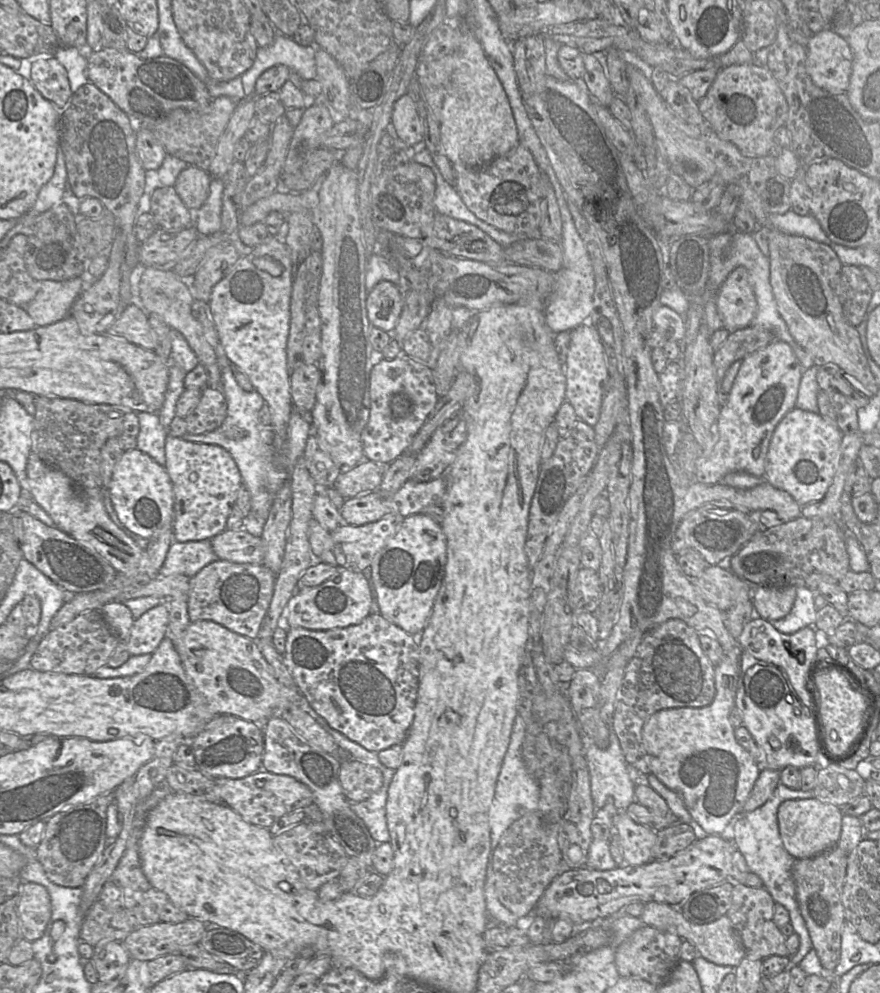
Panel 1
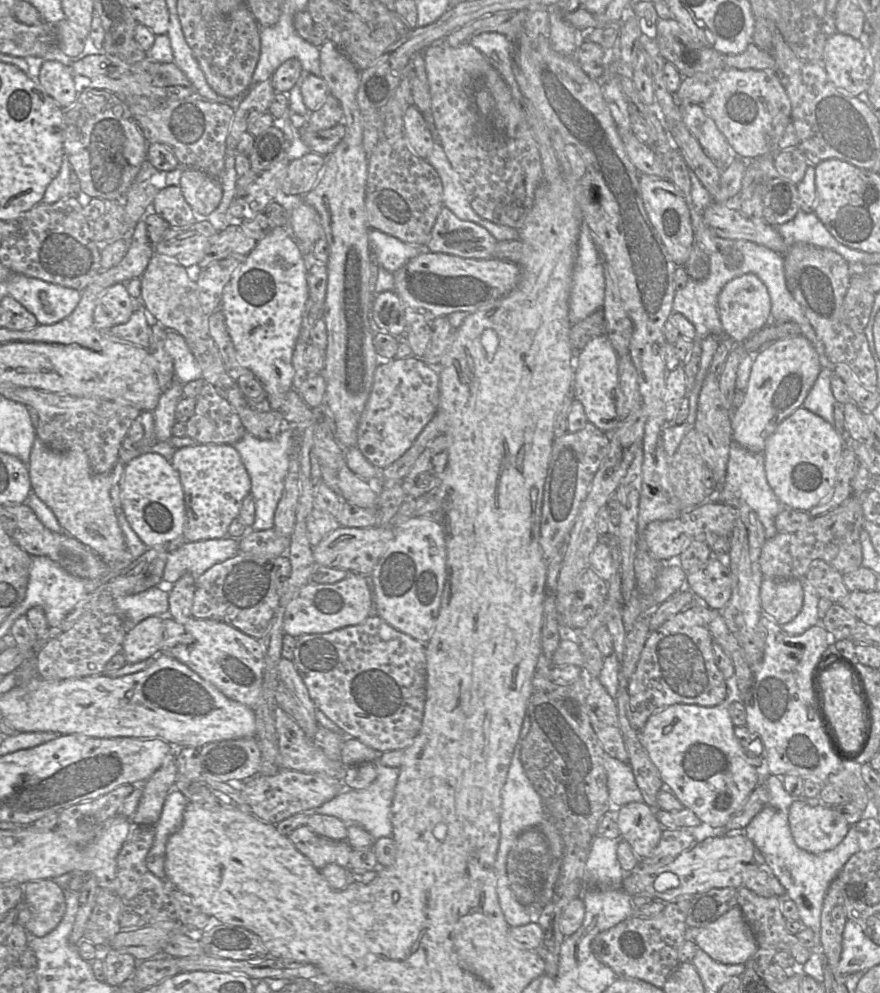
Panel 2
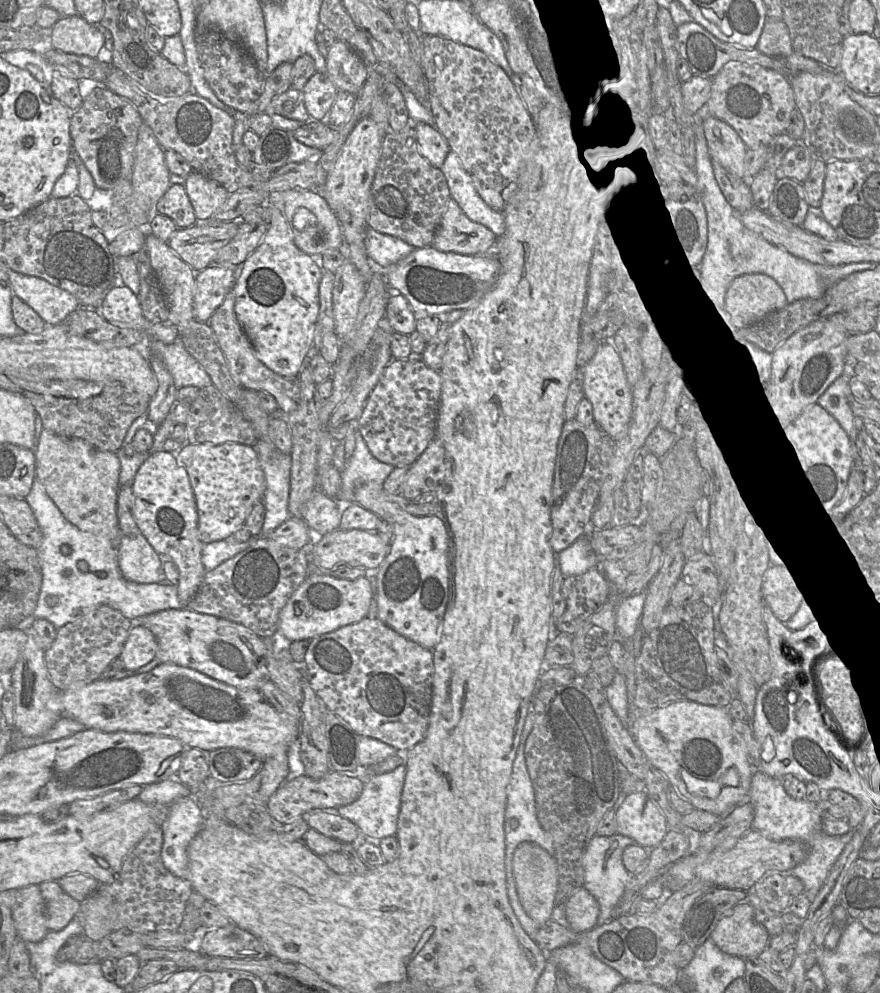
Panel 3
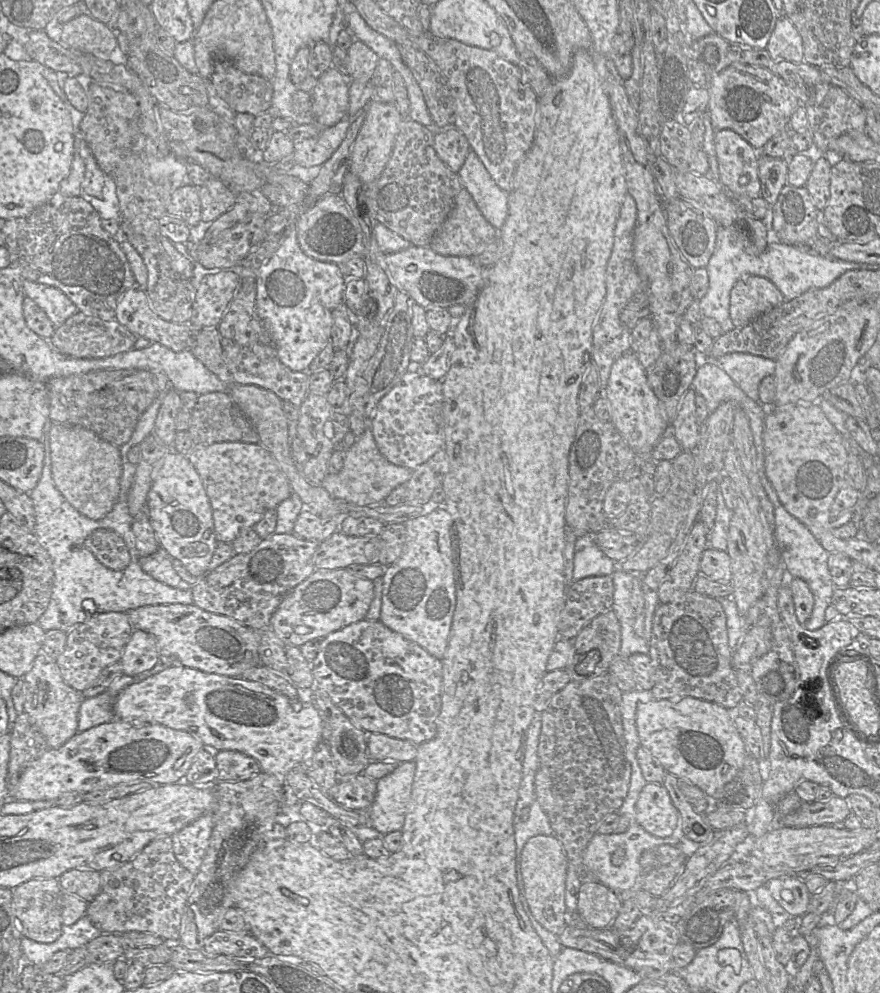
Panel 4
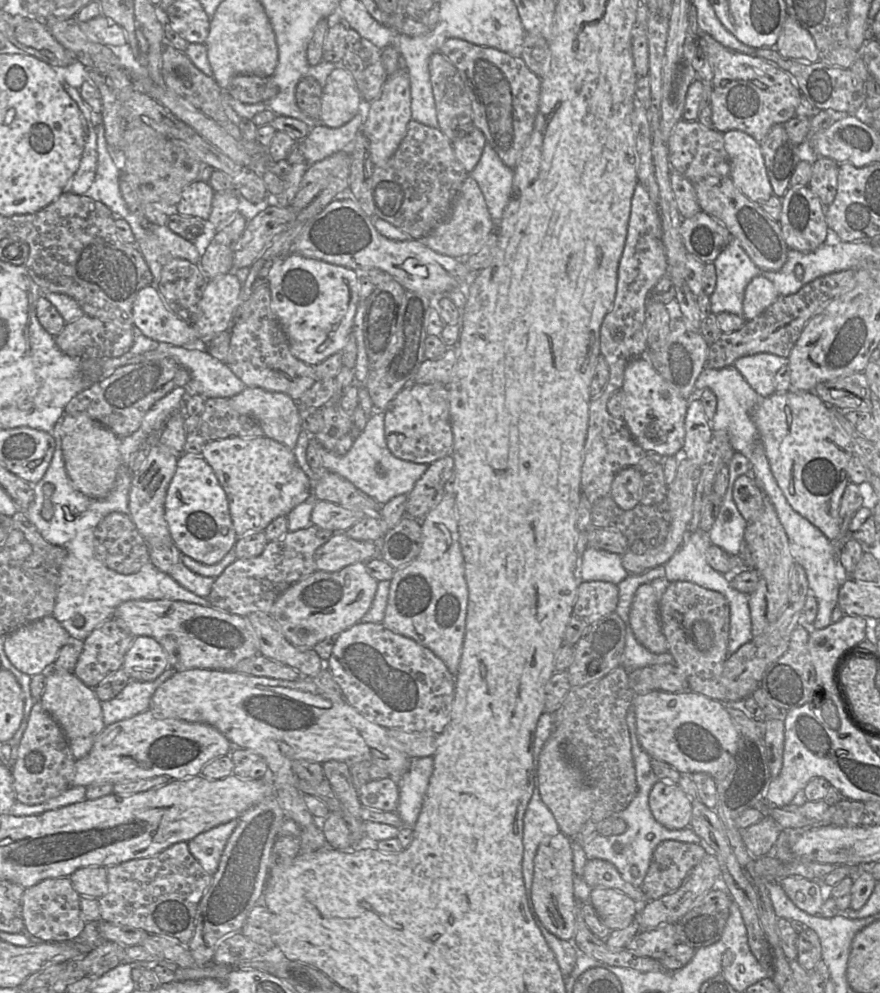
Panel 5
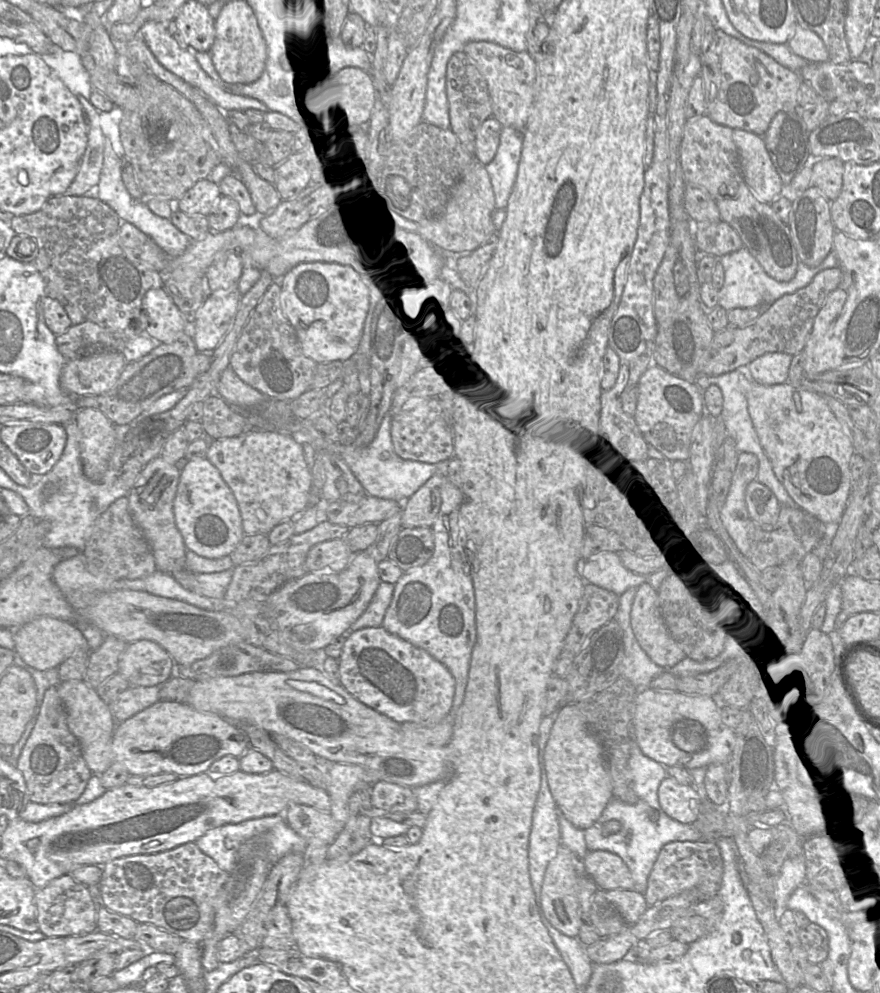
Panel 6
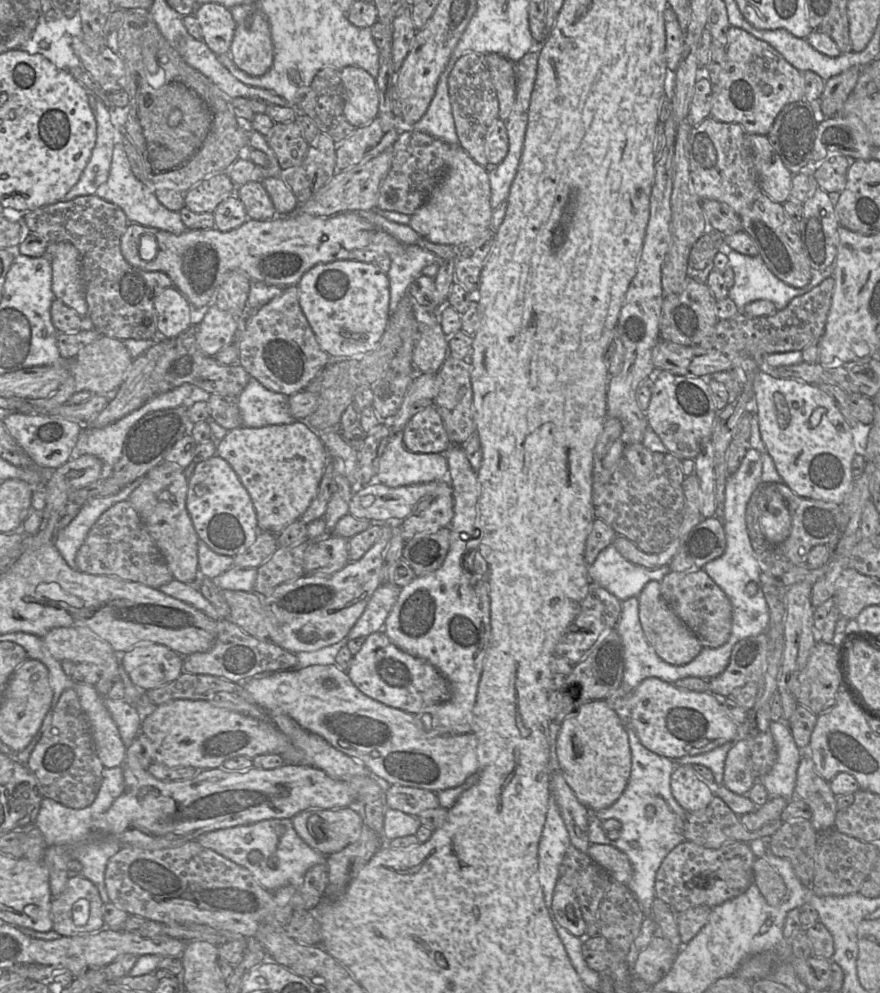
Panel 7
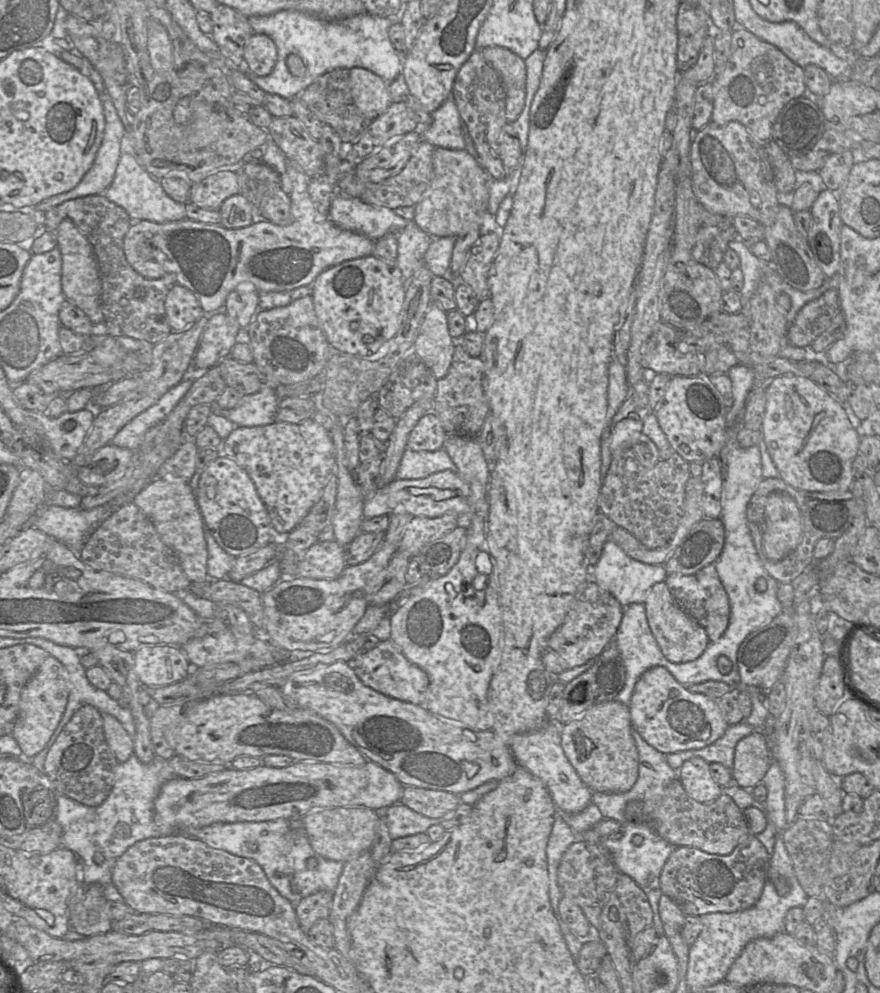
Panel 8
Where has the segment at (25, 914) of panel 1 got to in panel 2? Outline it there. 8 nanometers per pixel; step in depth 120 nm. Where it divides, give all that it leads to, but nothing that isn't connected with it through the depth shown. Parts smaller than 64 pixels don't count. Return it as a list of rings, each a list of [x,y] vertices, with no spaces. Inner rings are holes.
[[[36,880],[23,885],[24,903],[31,917],[25,929],[31,937],[44,937],[54,930],[66,910],[62,886],[54,880]]]

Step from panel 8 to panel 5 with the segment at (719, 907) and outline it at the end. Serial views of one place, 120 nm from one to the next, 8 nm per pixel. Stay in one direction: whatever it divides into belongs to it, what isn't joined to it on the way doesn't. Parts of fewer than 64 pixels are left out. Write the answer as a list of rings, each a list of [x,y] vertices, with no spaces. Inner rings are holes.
[[[667,840],[654,850],[648,871],[641,889],[646,898],[655,900],[677,890],[691,870],[707,855],[708,852],[699,844]]]

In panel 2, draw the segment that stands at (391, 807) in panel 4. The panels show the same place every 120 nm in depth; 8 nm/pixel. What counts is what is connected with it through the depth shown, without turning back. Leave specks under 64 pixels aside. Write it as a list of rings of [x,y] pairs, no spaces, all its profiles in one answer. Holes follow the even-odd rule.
[[[379,757],[373,761],[377,771],[376,779],[365,789],[343,789],[333,799],[323,805],[309,811],[308,814],[323,814],[334,816],[348,824],[355,824],[364,828],[375,840],[392,836],[392,824],[390,819],[391,807],[394,798],[399,768],[383,766]]]

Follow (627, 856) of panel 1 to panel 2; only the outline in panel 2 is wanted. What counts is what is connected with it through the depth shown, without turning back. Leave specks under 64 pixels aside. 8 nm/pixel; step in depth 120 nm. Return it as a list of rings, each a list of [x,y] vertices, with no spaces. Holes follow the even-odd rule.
[[[631,802],[613,808],[613,814],[620,831],[620,839],[627,841],[639,859],[647,858],[659,843],[663,827],[656,818],[655,810],[645,802]]]

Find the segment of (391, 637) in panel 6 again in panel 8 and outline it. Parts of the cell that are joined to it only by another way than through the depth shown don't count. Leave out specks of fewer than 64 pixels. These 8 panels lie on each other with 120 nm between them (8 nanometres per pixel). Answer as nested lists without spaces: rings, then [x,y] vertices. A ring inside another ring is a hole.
[[[390,639],[381,640],[374,648],[354,658],[354,671],[364,685],[391,698],[415,705],[423,705],[427,699],[428,674],[410,662]]]

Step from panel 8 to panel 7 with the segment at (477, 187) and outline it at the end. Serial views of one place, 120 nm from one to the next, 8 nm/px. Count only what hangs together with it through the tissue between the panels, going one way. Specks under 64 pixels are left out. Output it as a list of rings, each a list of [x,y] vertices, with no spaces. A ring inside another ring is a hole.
[[[457,145],[448,152],[448,166],[444,176],[426,202],[411,216],[409,226],[432,243],[464,246],[491,229],[492,213],[487,168],[478,164],[462,147]]]

